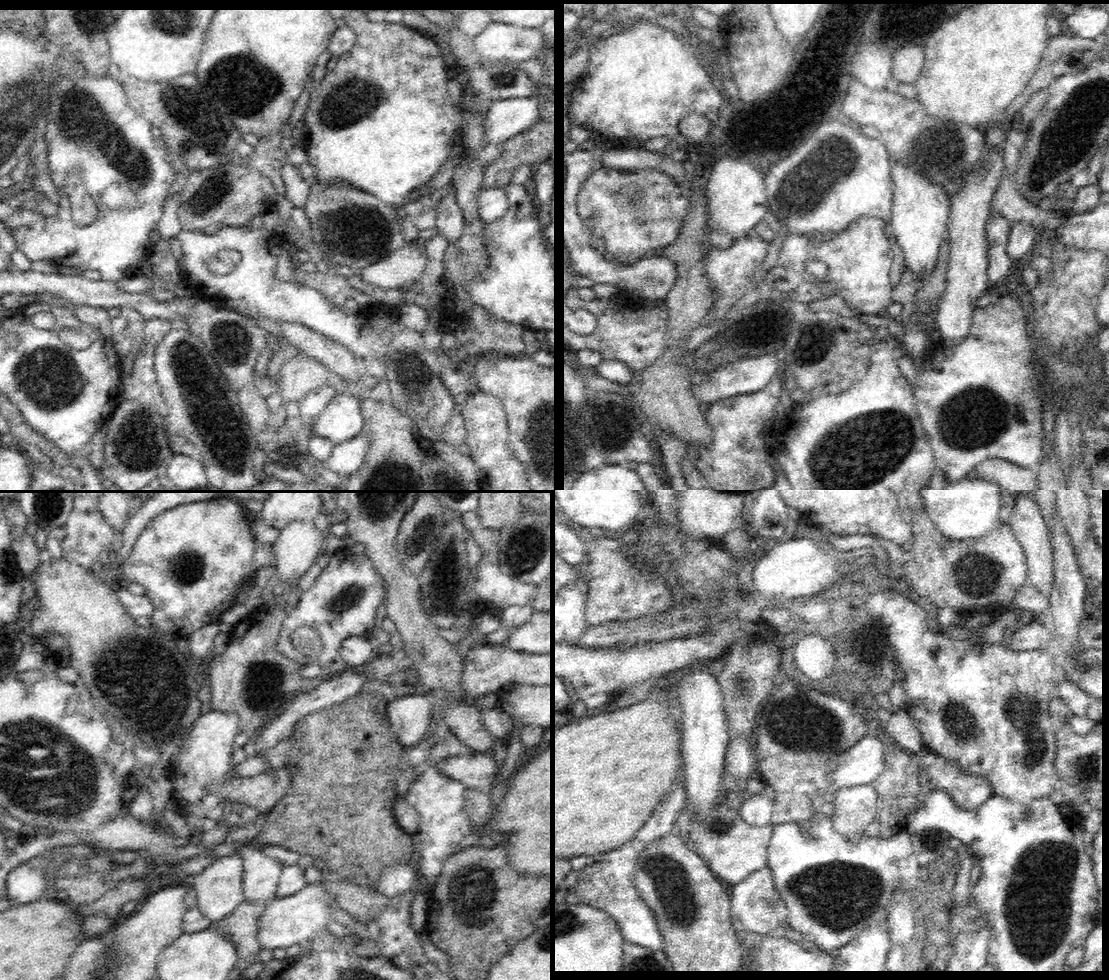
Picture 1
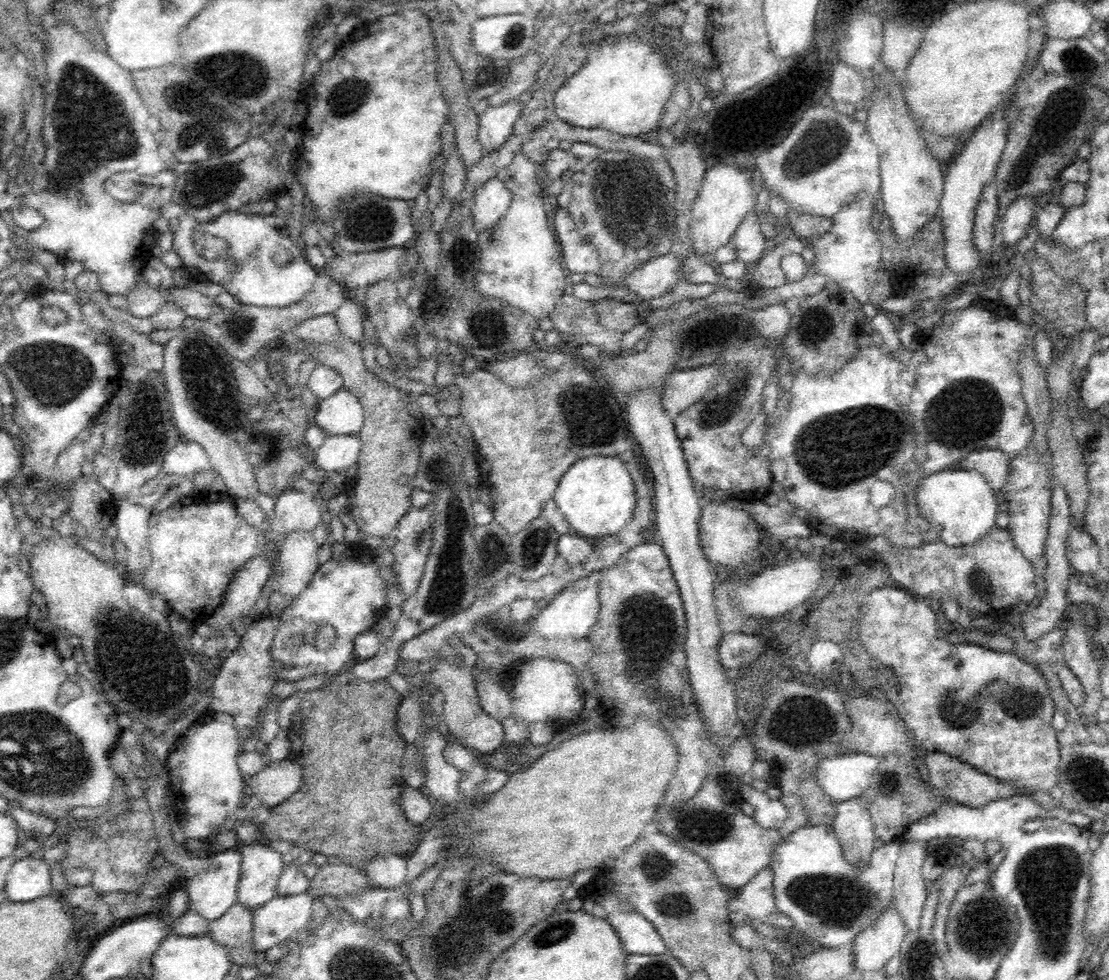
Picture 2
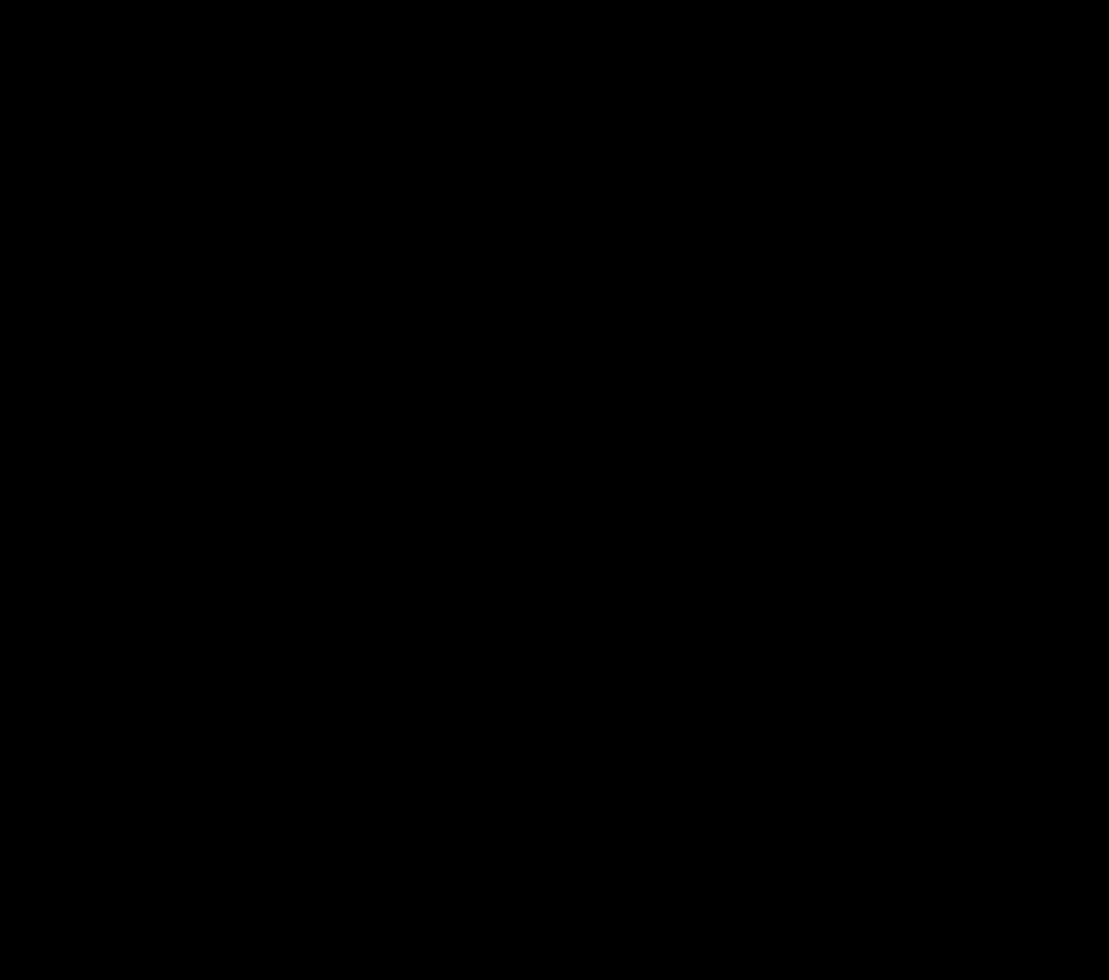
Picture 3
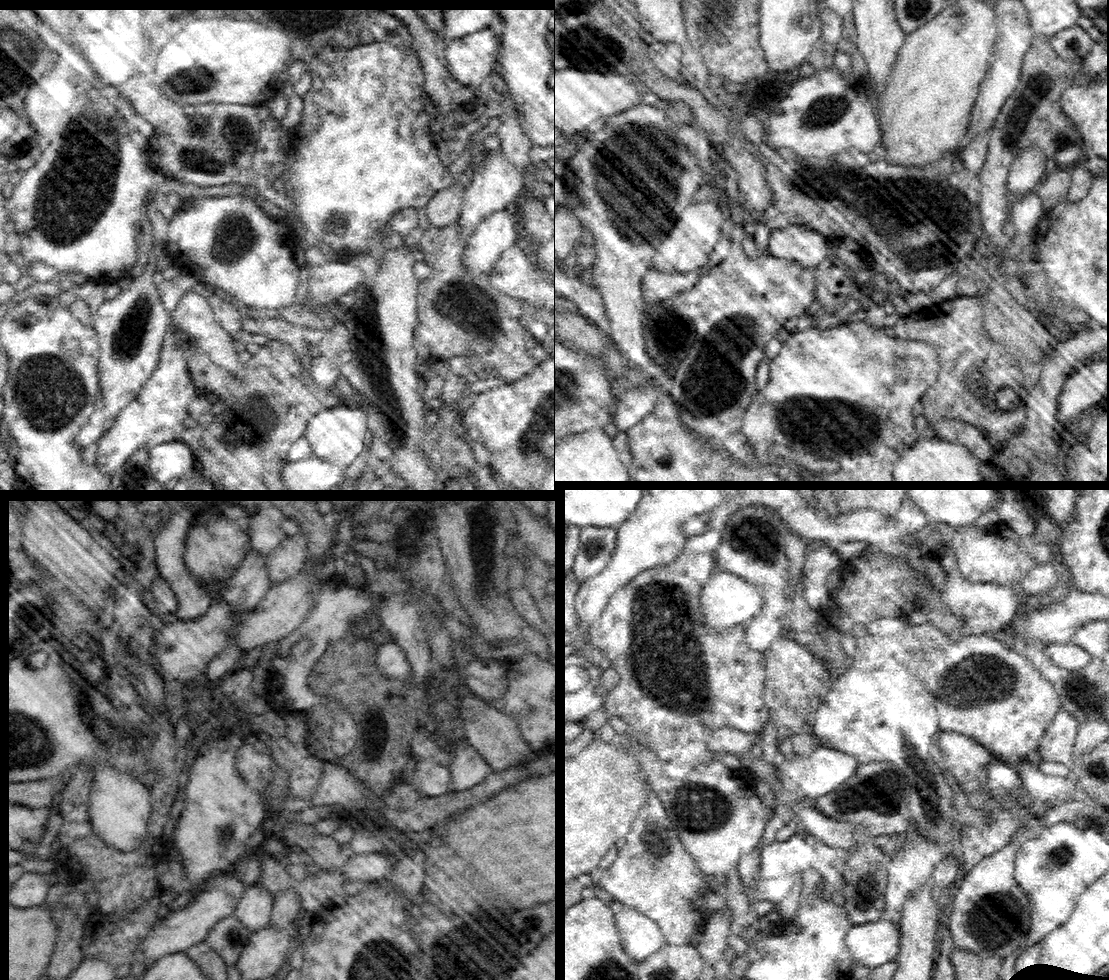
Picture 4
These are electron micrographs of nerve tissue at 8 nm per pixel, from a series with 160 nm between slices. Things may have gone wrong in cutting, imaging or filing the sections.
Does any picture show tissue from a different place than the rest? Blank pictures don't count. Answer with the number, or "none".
none

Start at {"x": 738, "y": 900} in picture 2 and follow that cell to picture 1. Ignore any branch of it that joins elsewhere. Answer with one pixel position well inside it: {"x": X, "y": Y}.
{"x": 756, "y": 907}

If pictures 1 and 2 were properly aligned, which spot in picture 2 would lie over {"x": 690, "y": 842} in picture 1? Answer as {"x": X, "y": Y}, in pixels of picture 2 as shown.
{"x": 697, "y": 852}

